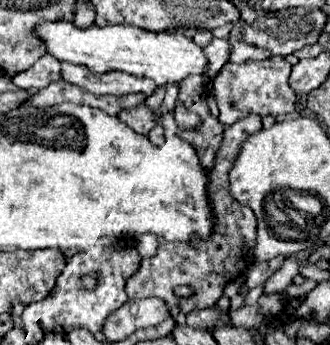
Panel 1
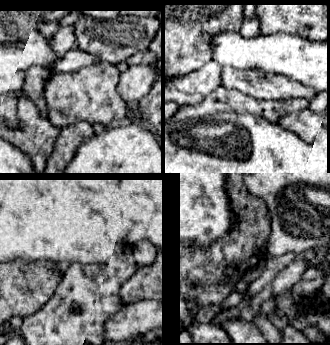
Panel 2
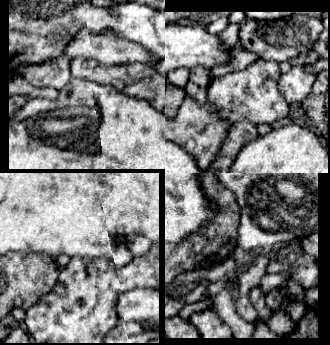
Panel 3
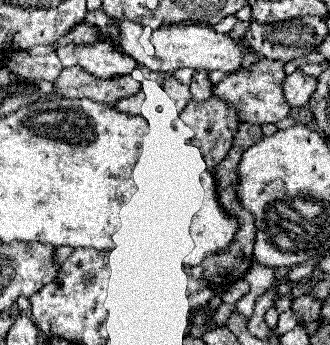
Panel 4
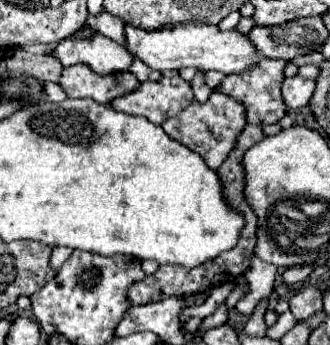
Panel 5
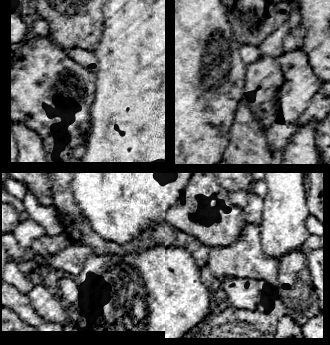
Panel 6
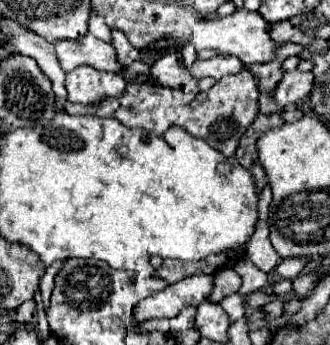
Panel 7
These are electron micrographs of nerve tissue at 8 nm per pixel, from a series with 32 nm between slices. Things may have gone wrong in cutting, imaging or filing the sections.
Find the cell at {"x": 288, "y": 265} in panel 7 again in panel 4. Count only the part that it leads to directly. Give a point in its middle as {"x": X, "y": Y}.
{"x": 302, "y": 271}

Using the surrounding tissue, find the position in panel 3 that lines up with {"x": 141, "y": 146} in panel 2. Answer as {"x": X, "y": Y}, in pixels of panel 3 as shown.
{"x": 302, "y": 146}

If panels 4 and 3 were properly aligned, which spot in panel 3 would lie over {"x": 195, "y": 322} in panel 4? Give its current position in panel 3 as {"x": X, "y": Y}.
{"x": 181, "y": 302}

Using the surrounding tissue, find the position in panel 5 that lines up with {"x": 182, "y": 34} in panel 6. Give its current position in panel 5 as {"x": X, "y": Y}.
{"x": 36, "y": 159}

